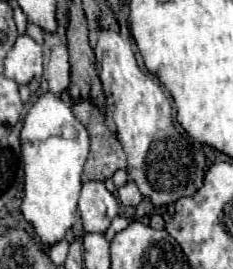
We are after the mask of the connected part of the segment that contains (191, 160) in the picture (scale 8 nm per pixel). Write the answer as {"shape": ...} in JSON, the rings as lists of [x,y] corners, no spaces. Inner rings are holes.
{"shape":[[[99,30],[95,58],[107,98],[107,114],[111,114],[117,138],[127,154],[127,172],[145,196],[145,200],[135,208],[131,220],[121,215],[112,220],[105,232],[107,241],[111,242],[117,232],[124,230],[133,220],[141,220],[151,214],[153,208],[177,202],[183,196],[193,196],[203,184],[205,156],[189,146],[189,142],[175,130],[170,98],[157,79],[138,66],[129,40],[123,40],[113,30]]]}

